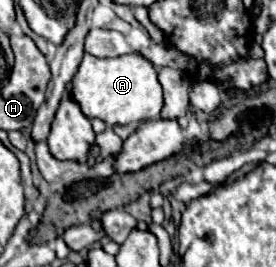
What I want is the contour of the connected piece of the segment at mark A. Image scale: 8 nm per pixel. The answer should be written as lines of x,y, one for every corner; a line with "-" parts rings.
84,54
72,80
72,98
88,118
102,118
106,124
132,124
154,120
164,106
158,70
142,54
124,54
118,58
96,58

